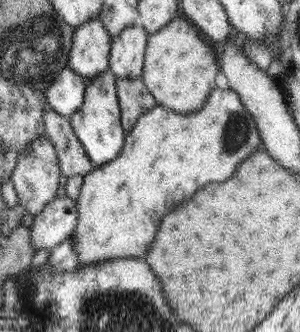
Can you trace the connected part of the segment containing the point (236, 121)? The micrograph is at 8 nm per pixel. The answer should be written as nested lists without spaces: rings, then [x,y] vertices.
[[[215,88],[199,112],[177,113],[161,106],[142,113],[135,125],[126,133],[123,149],[114,160],[96,166],[84,175],[80,194],[76,199],[77,225],[72,231],[72,245],[78,255],[78,267],[120,257],[141,257],[147,253],[157,235],[161,217],[175,205],[193,197],[193,193],[207,185],[227,181],[250,153],[261,149],[256,124],[233,90]]]

